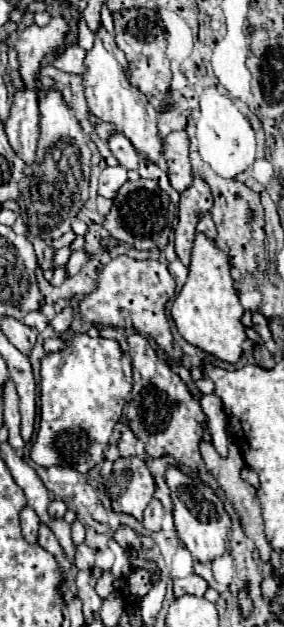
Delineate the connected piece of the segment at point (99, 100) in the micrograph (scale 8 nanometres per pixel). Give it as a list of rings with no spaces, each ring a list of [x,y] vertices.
[[[105,28],[97,30],[95,46],[91,52],[87,52],[85,66],[87,66],[87,72],[83,74],[83,82],[85,82],[85,96],[87,96],[91,114],[95,114],[103,122],[115,124],[117,130],[123,136],[127,136],[147,160],[161,164],[163,152],[161,152],[161,140],[157,134],[157,112],[147,102],[147,98],[143,98],[143,94],[135,86],[131,86],[125,72],[127,70],[125,54],[117,48],[115,38]]]

